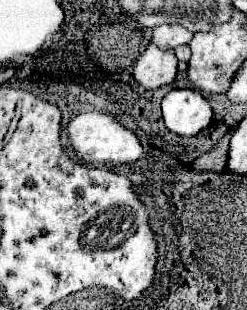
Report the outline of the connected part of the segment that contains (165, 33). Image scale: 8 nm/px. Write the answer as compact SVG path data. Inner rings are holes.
M161 24L153 30L153 40L157 46L167 46L167 48L177 48L181 44L189 44L193 38L193 32L179 24Z

